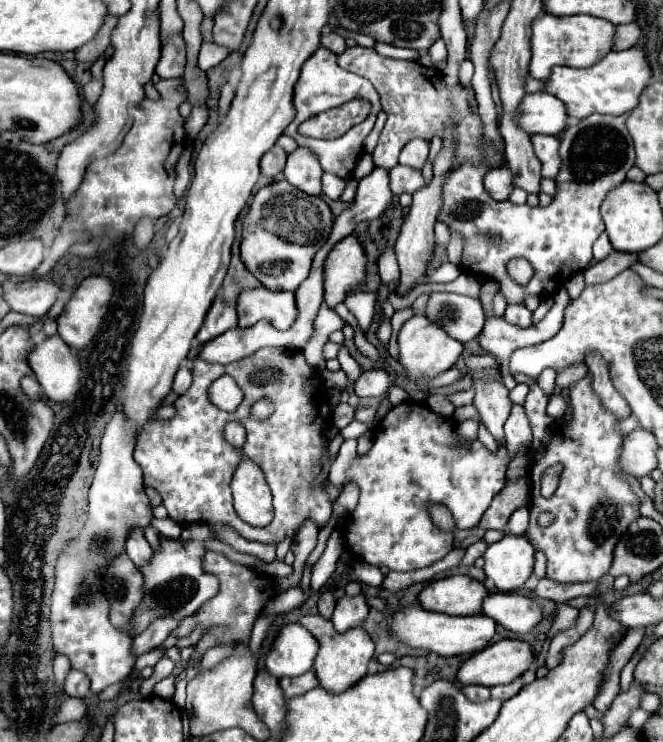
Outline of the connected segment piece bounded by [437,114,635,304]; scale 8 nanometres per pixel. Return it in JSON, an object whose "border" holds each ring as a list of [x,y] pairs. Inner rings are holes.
{"border":[[[593,114],[573,126],[569,126],[561,138],[559,156],[563,160],[561,170],[555,178],[557,192],[553,202],[545,208],[515,206],[509,200],[495,202],[485,194],[481,178],[489,170],[483,162],[465,164],[459,170],[447,174],[441,190],[443,204],[437,212],[447,228],[455,230],[465,238],[463,248],[463,270],[467,274],[487,274],[499,284],[499,290],[507,302],[523,304],[527,294],[553,296],[567,276],[585,270],[591,262],[591,246],[605,230],[601,218],[601,204],[607,192],[619,186],[633,162],[633,140],[625,128],[627,114],[601,116]],[[511,258],[525,258],[533,266],[533,278],[527,286],[519,286],[507,272]]]}

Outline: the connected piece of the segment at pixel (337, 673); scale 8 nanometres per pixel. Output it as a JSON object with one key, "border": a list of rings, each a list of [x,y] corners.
{"border":[[[303,616],[299,620],[299,624],[303,624],[305,628],[309,628],[313,632],[315,638],[319,638],[319,652],[315,658],[315,674],[319,678],[319,684],[329,690],[329,692],[345,692],[351,686],[355,686],[365,674],[367,674],[367,666],[373,658],[375,652],[375,644],[369,638],[369,634],[363,628],[355,628],[355,630],[347,630],[345,634],[337,634],[333,630],[331,622],[325,622],[321,616]]]}

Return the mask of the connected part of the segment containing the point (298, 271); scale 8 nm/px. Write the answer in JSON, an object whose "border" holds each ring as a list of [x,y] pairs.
{"border":[[[283,182],[261,188],[243,220],[241,258],[253,276],[269,290],[295,292],[309,276],[315,252],[327,242],[333,214],[321,196],[309,196]]]}

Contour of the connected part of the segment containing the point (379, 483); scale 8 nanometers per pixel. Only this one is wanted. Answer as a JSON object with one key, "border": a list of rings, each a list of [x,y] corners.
{"border":[[[403,402],[403,404],[395,406],[395,408],[379,422],[379,430],[377,430],[377,434],[375,434],[373,446],[369,448],[369,452],[367,452],[365,456],[355,456],[353,462],[349,464],[349,468],[345,470],[345,482],[353,482],[353,484],[357,484],[357,488],[359,488],[359,502],[357,502],[353,514],[349,516],[349,524],[347,524],[347,542],[349,542],[351,550],[353,550],[359,558],[363,558],[365,562],[369,562],[369,564],[373,564],[373,566],[377,566],[377,568],[387,566],[389,570],[405,572],[405,570],[417,570],[417,568],[431,566],[433,562],[441,560],[445,554],[449,554],[449,552],[453,550],[453,534],[451,534],[451,532],[443,532],[443,530],[439,530],[439,528],[433,526],[433,522],[431,522],[431,518],[429,518],[429,512],[427,512],[425,504],[427,504],[427,502],[441,502],[441,504],[445,504],[445,506],[453,512],[453,518],[455,518],[457,528],[475,528],[475,526],[479,524],[483,512],[489,508],[493,496],[499,494],[499,492],[505,488],[508,464],[509,458],[506,443],[502,445],[502,451],[500,451],[499,456],[499,454],[489,452],[479,440],[475,440],[475,442],[465,442],[465,440],[461,440],[461,438],[457,436],[457,432],[455,432],[453,420],[447,420],[447,418],[443,420],[439,414],[431,412],[425,404]]]}

